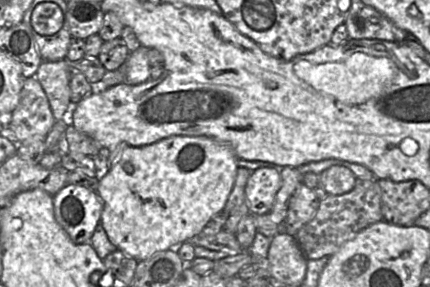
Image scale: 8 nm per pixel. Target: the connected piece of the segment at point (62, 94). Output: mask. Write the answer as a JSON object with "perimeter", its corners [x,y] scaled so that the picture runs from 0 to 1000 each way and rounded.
{"perimeter":[[[156,206],[137,213],[98,213],[86,240],[81,272],[91,282],[112,341],[121,397],[130,422],[144,411],[163,359],[163,275],[165,233],[174,220],[160,220]]]}

